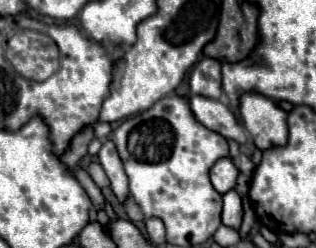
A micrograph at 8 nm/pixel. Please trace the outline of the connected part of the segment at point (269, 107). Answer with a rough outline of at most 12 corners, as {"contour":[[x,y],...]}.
{"contour":[[258,93],[238,113],[260,151],[288,143],[286,111]]}

